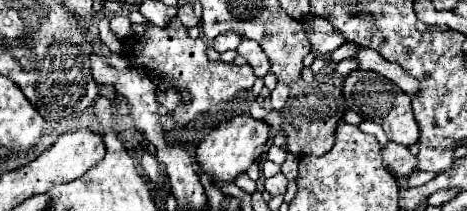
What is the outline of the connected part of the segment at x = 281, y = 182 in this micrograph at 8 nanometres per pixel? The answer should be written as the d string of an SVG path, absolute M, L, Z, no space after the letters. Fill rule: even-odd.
M277 173L277 175L269 177L269 179L265 179L263 187L271 195L283 195L285 193L285 187L287 187L287 177L283 173Z

